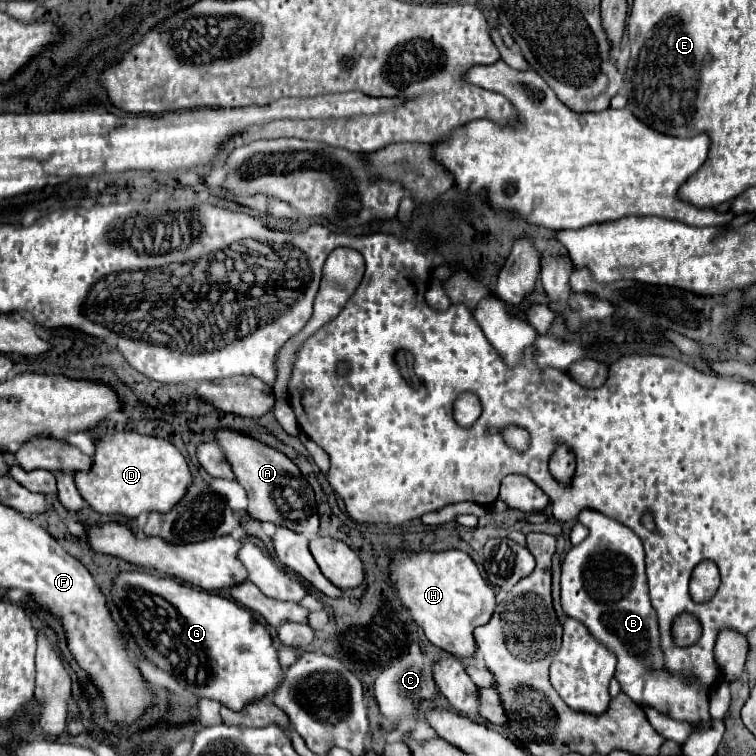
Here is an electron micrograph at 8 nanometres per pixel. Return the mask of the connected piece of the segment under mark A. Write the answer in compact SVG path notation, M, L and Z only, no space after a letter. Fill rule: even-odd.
M233 429L215 431L217 443L227 455L237 481L249 495L247 513L257 521L269 521L277 527L287 527L295 533L319 533L319 513L311 485L301 475L297 465L277 449L271 449L257 439L245 437Z

